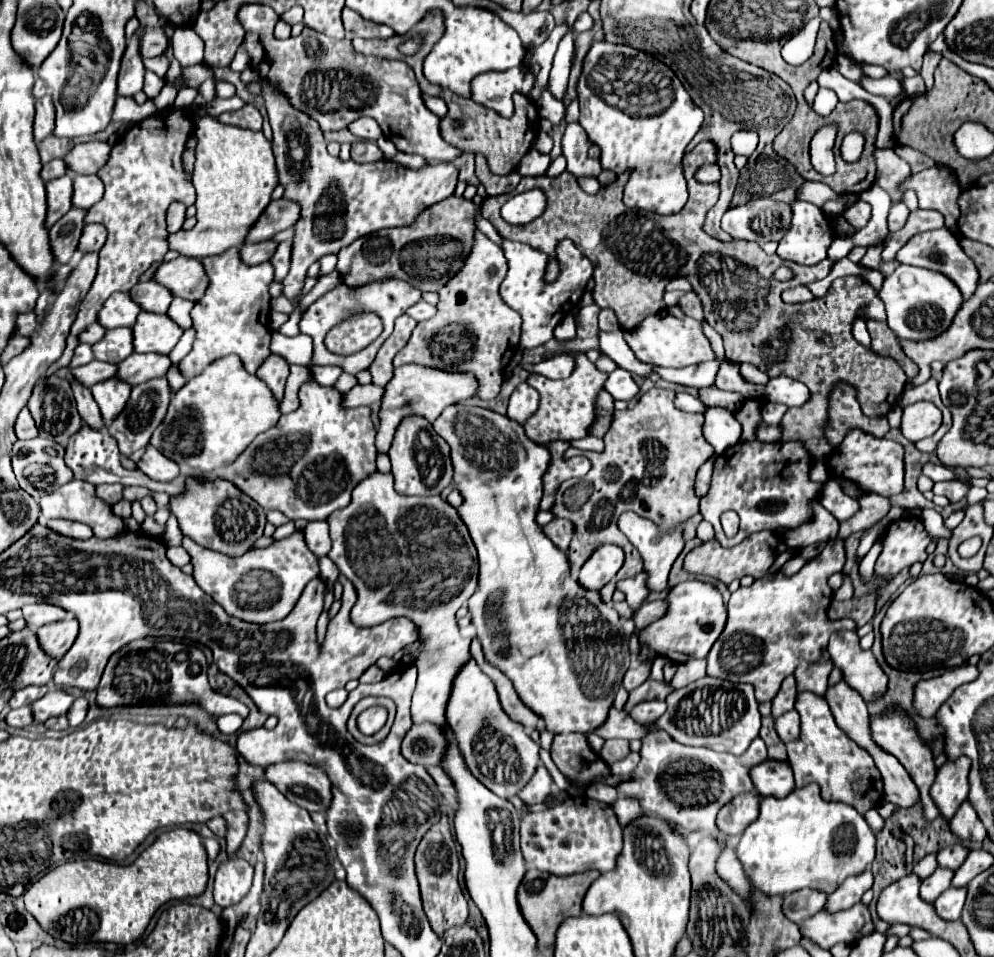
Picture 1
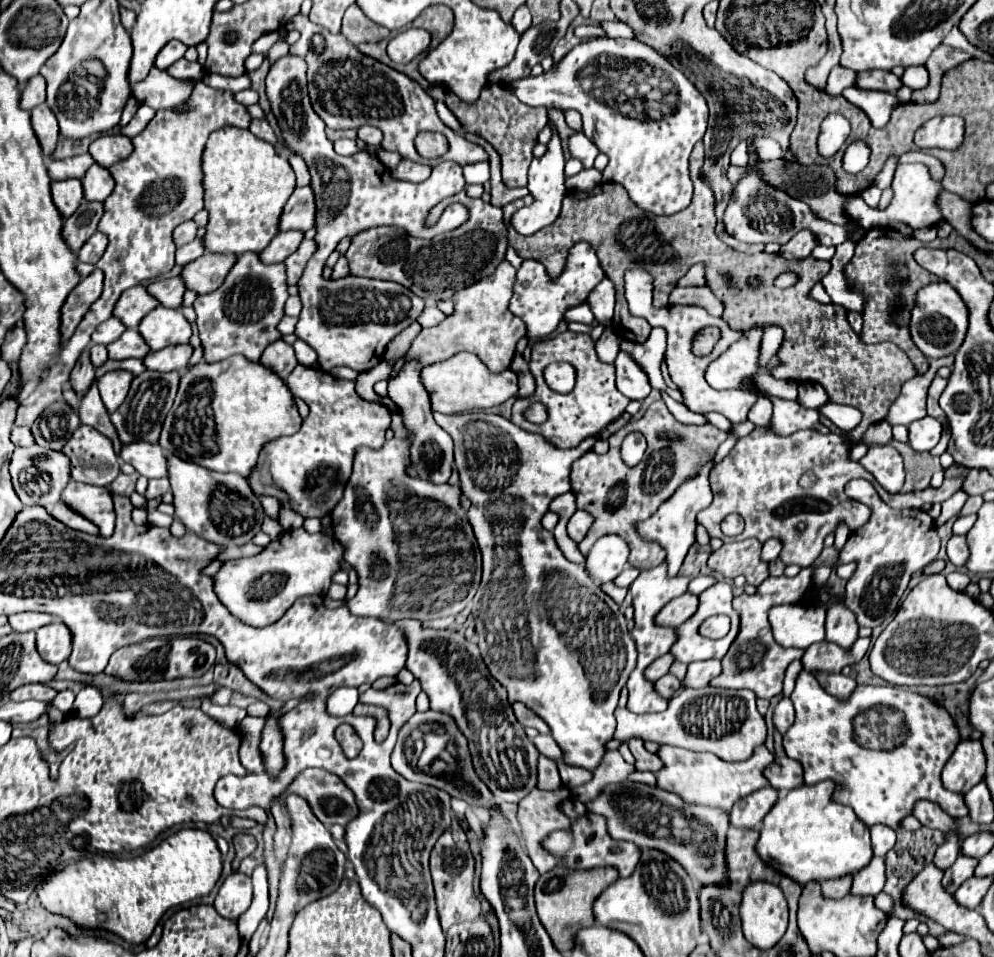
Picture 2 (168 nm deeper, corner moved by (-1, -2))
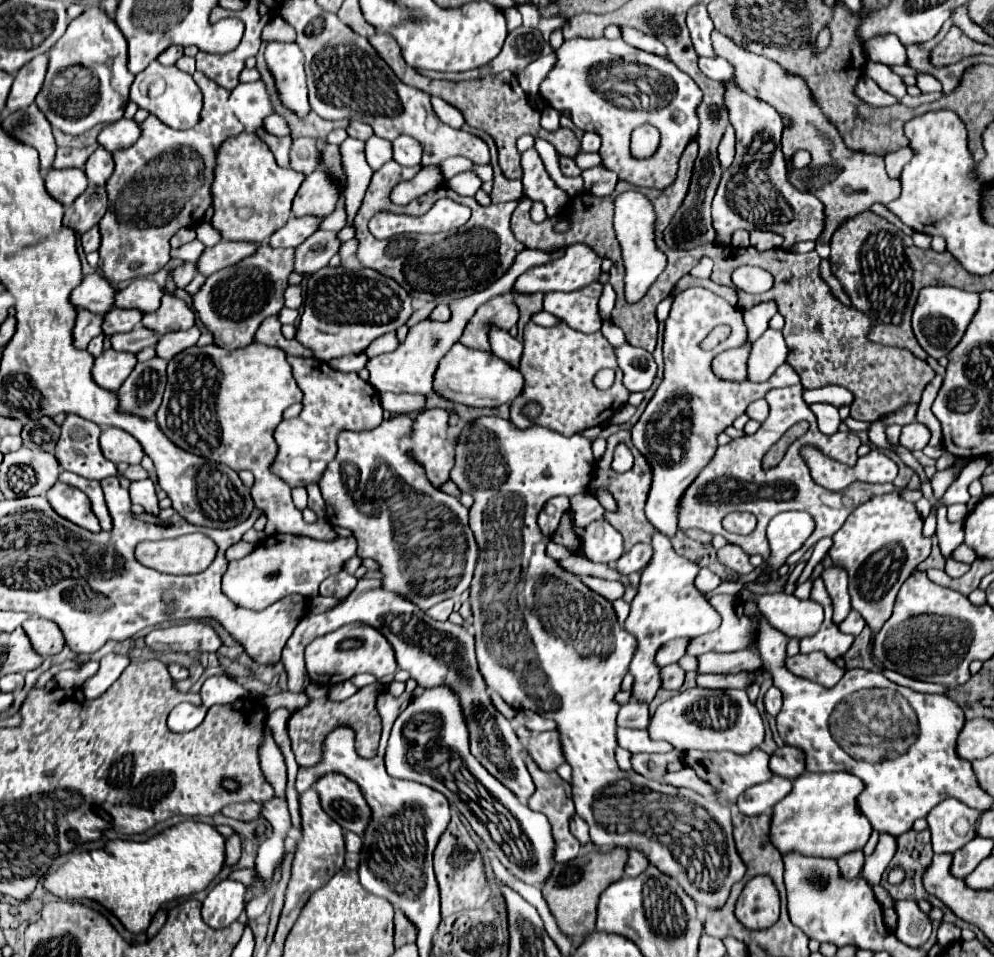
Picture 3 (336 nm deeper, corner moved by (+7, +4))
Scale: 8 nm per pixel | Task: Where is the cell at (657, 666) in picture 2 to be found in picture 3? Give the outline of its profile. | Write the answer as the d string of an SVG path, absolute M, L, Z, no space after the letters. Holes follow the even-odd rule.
M671 639L669 643L665 643L659 651L657 651L657 665L659 667L665 667L665 665L671 665L671 663L677 663L685 653L687 653L687 645L689 645L691 639Z

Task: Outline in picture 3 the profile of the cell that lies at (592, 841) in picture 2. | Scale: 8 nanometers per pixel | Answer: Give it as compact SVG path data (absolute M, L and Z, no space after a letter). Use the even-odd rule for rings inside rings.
M631 849L631 851L629 851L629 861L627 861L627 865L625 865L625 875L629 875L629 877L637 877L637 875L643 873L647 867L649 867L647 857L641 855L639 851Z

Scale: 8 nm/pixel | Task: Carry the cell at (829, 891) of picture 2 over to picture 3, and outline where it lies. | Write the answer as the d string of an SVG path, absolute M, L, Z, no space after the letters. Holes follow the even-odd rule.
M861 849L855 853L845 853L843 857L839 857L839 869L841 869L845 879L857 877L863 869L863 863L865 863L865 855Z

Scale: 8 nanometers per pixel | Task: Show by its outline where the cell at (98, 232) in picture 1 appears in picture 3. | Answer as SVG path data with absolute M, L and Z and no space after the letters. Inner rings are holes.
M93 227L93 229L85 231L85 233L83 233L83 237L81 237L81 243L83 243L83 249L85 249L85 253L97 251L97 249L99 249L99 243L101 243L99 227Z

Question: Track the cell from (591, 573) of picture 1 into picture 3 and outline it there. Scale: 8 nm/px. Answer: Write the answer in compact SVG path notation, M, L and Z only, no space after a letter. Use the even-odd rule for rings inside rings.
M605 519L591 521L585 527L583 553L595 563L615 563L623 553L623 537Z

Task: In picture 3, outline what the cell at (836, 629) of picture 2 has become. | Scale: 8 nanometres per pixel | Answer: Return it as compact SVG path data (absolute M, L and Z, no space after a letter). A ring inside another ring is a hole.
M831 565L831 567L823 569L821 577L823 577L825 587L833 601L833 609L835 609L833 621L841 623L851 611L851 599L849 599L849 591L847 591L847 571L841 565Z

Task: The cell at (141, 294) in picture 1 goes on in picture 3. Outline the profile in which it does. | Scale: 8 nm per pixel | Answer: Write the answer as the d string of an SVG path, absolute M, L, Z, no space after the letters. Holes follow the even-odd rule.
M183 263L173 271L173 279L177 287L187 287L191 283L191 279L197 273L197 263Z

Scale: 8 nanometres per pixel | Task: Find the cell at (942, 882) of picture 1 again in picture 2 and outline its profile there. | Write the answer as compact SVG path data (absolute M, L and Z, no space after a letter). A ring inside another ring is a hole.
M959 855L959 859L945 871L943 875L943 887L949 891L949 893L955 893L957 887L973 877L973 871L975 871L975 865L977 865L977 859L969 859L965 855Z

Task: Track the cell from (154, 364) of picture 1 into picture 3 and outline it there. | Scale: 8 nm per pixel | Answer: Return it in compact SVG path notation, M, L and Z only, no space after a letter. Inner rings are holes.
M197 327L185 329L185 331L173 331L173 333L165 333L159 343L157 343L157 357L163 359L173 359L177 353L181 353L183 349L191 347L197 343L201 331Z

